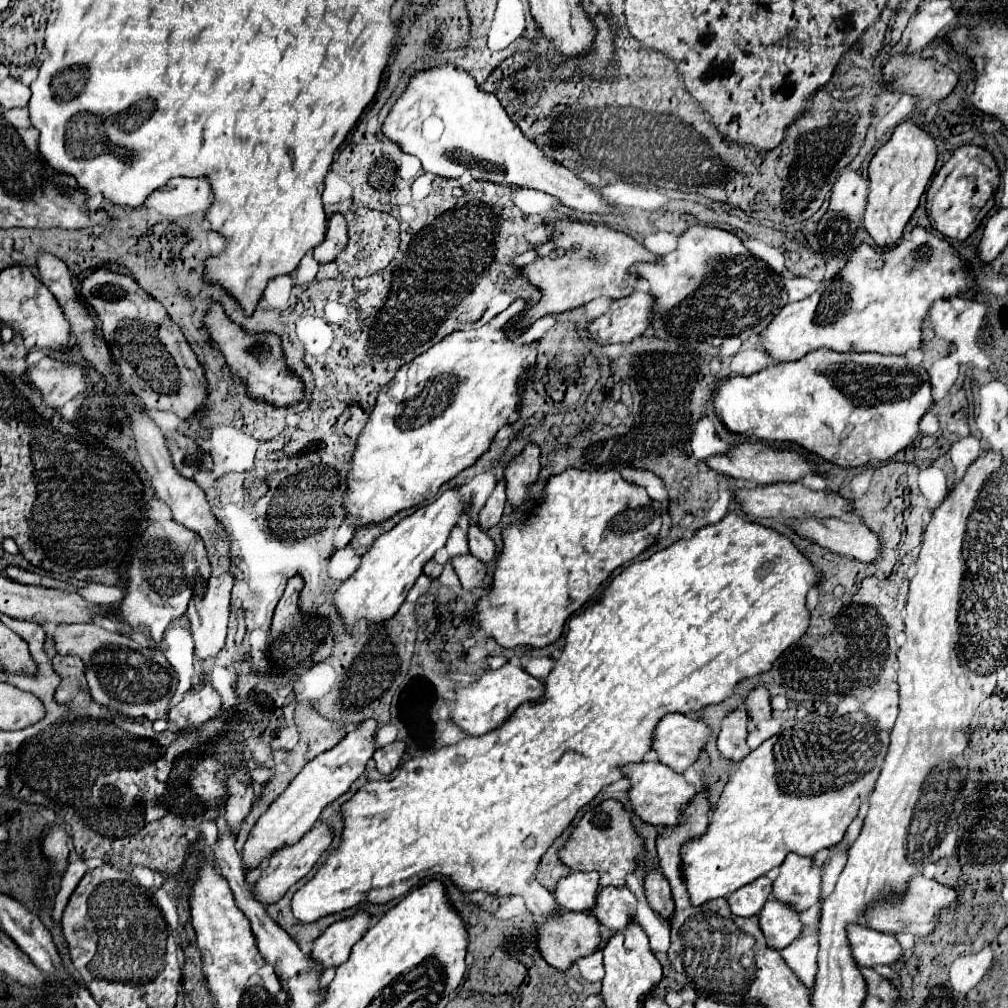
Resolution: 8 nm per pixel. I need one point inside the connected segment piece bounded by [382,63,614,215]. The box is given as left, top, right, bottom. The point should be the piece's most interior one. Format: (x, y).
(443, 118)

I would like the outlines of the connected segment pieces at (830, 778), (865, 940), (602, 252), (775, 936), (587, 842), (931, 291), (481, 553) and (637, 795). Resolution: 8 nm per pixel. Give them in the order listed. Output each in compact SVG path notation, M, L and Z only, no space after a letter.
M864 711L840 717L820 715L820 721L786 721L778 735L766 739L738 763L736 773L730 777L720 795L708 833L692 839L692 843L684 843L682 873L690 901L700 905L710 899L726 897L778 867L790 851L814 857L818 851L840 843L848 825L856 819L860 803L874 789L890 745L888 739L890 733L878 729L872 717Z
M848 925L852 955L860 967L894 965L902 957L902 947L894 935L882 935L866 925Z
M568 219L558 221L554 239L536 247L536 259L522 267L528 281L540 287L544 293L534 307L524 311L522 319L532 325L542 315L570 311L602 295L612 299L628 297L640 281L636 273L630 273L630 267L644 261L654 263L658 261L658 255L622 231L600 225L596 227L590 223L574 223Z
M770 899L760 911L760 927L766 935L768 947L784 949L802 933L802 919L796 907L788 903L780 903L778 899Z
M608 799L602 805L584 813L568 843L560 851L560 859L572 871L596 871L600 873L600 885L622 887L626 885L626 875L634 873L640 857L646 853L644 841L632 825L632 813L624 809L620 801Z
M914 227L908 237L894 247L880 249L862 241L848 257L838 275L820 283L820 287L804 301L788 303L776 319L766 327L764 349L776 361L798 361L816 349L832 349L836 353L880 353L906 355L912 349L922 349L922 321L938 299L950 299L968 291L970 279L960 253L924 227Z
M470 523L468 531L468 543L470 543L470 553L480 559L482 563L490 563L496 555L496 543L474 523Z
M634 763L624 767L626 777L632 781L630 801L636 815L652 825L678 825L686 805L696 797L696 787L684 779L682 773L676 773L664 763Z

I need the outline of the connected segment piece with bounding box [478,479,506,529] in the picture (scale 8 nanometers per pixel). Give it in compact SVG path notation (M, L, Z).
M502 479L502 481L498 481L494 493L488 497L486 505L480 511L478 523L480 523L482 529L490 529L490 527L500 523L500 517L502 517L502 511L504 511L504 503L506 503L506 489L504 489L504 479Z

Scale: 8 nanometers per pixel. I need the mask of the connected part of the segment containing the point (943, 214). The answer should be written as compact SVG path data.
M962 145L954 151L950 161L932 179L928 191L928 217L934 229L952 239L966 239L994 207L994 191L1000 183L1000 171L990 151L976 145Z

